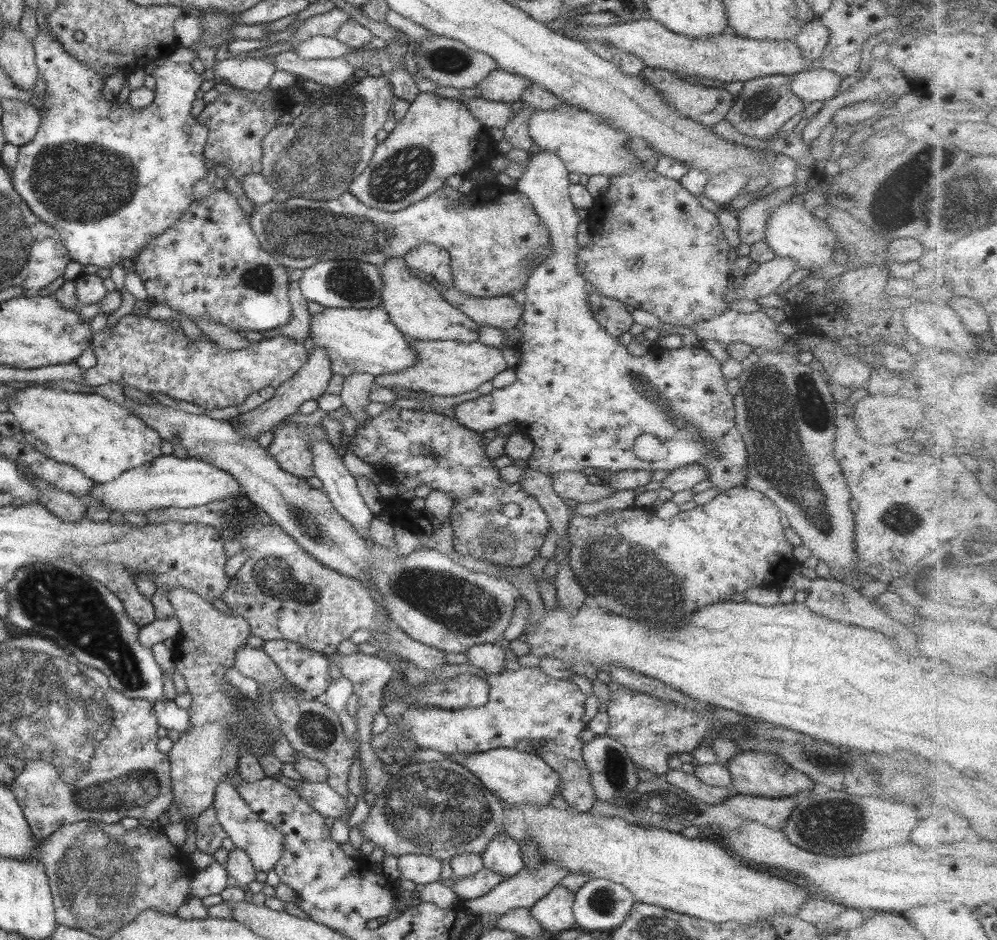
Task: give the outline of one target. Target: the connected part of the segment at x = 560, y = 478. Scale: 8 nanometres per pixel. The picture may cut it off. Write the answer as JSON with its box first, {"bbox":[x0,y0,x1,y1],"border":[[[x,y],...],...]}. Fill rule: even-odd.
{"bbox":[551,472,614,503],"border":[[[562,472],[551,478],[554,493],[564,500],[574,500],[578,503],[586,501],[599,501],[614,494],[604,484],[594,485],[587,481],[587,476],[582,472]]]}

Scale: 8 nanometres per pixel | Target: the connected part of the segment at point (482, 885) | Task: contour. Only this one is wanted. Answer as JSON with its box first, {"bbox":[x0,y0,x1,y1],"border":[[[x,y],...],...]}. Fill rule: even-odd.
{"bbox":[451,867,504,900],"border":[[[484,867],[476,874],[456,879],[451,889],[459,896],[460,900],[472,900],[488,894],[504,878],[502,874],[492,872],[492,870]]]}

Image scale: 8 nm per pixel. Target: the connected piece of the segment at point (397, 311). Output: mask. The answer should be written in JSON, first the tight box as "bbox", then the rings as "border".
{"bbox":[380,257,480,342],"border":[[[402,257],[388,258],[380,266],[382,277],[382,305],[389,314],[390,320],[398,330],[408,339],[416,340],[460,340],[460,342],[474,342],[478,340],[480,325],[468,317],[460,309],[446,302],[439,289],[434,289],[426,281],[411,274],[410,269]]]}

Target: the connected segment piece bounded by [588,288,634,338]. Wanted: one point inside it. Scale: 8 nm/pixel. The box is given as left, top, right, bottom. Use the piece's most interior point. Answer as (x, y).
(610, 313)

